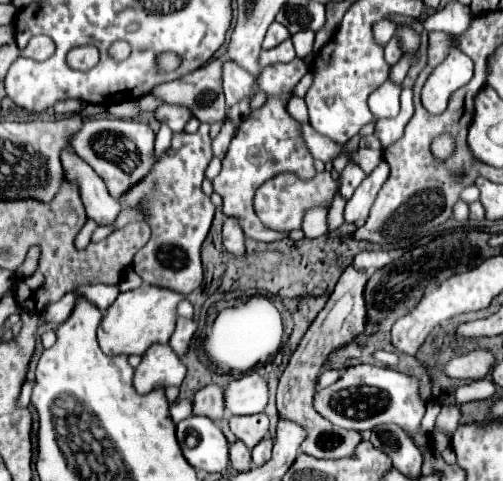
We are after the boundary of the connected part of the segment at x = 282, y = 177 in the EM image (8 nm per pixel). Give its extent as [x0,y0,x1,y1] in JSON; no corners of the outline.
[254,170,338,230]

